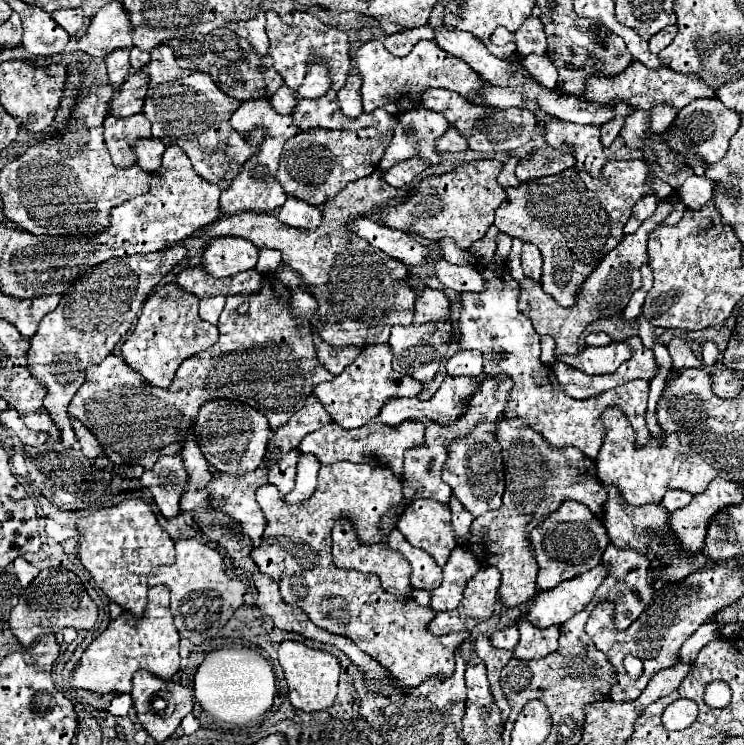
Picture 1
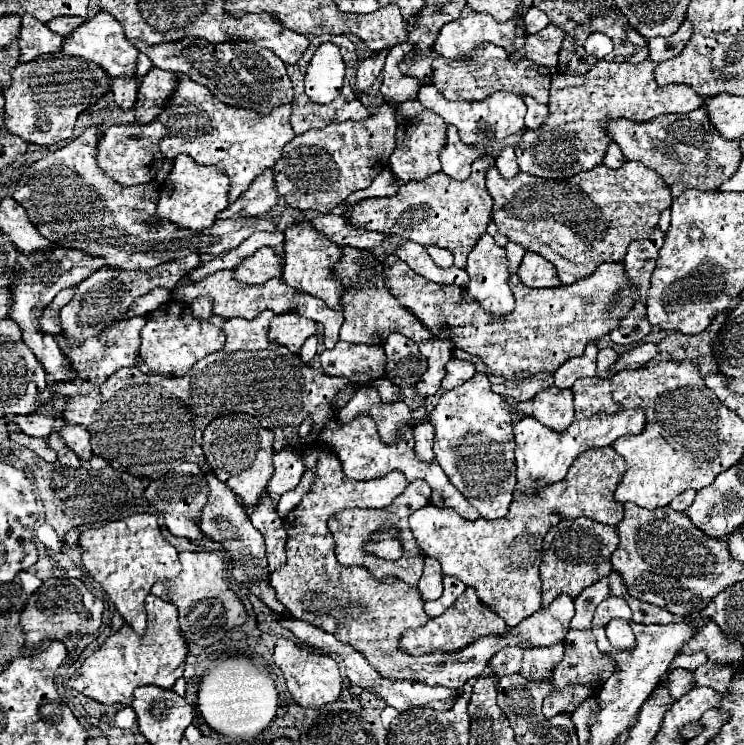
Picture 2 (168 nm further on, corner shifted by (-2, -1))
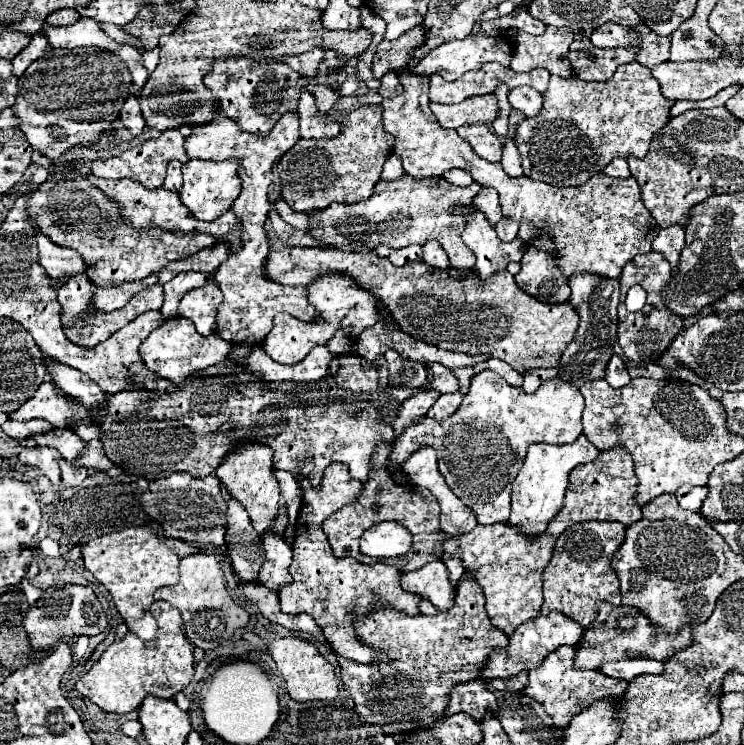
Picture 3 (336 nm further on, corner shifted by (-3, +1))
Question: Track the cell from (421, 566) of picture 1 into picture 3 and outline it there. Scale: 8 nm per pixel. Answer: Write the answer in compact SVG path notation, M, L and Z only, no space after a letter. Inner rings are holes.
M441 560L429 562L415 572L401 574L401 588L429 600L437 610L449 610L455 602L455 588L447 580L447 566Z

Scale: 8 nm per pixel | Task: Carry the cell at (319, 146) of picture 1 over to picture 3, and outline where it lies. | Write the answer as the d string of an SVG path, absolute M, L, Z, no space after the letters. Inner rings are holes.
M365 104L349 112L341 122L341 134L333 140L299 140L287 154L283 154L277 170L281 176L281 198L297 212L315 212L323 210L333 202L361 202L373 194L375 184L381 180L381 168L387 156L391 154L391 134L383 130L381 124L383 108L375 104Z

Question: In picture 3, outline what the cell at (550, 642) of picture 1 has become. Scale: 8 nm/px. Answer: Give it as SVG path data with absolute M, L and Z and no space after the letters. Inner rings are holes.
M563 646L551 652L543 664L529 672L529 684L523 690L523 694L531 696L539 704L543 704L545 712L553 718L553 724L557 728L567 728L571 718L589 708L597 700L619 700L623 692L627 690L625 680L609 678L601 674L599 670L579 670L575 668L575 646Z

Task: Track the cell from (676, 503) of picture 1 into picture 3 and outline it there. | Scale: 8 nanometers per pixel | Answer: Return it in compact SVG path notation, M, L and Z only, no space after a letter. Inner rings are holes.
M685 484L677 490L677 500L679 500L679 506L685 508L685 510L693 510L693 512L699 512L703 500L707 498L707 492L709 488L707 486L693 486L693 484Z

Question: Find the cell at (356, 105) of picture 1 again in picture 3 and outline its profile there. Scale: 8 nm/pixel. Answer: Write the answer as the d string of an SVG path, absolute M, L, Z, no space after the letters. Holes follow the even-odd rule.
M421 24L407 30L397 40L383 40L373 58L373 76L381 78L389 70L403 68L409 62L411 52L415 52L415 48L423 46L425 40L427 40L427 32L423 32Z

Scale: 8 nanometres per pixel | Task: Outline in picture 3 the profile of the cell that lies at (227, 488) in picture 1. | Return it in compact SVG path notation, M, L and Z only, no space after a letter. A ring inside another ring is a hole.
M267 532L263 536L265 562L259 572L259 584L279 592L283 584L291 584L289 564L291 564L291 548L285 538L279 538L275 532Z

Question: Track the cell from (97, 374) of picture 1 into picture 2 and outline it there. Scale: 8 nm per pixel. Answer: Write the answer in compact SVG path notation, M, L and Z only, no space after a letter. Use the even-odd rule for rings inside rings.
M266 310L254 320L244 320L244 318L234 318L234 324L226 324L226 344L220 352L214 354L214 358L204 358L198 364L204 366L198 372L180 376L180 378L166 378L160 374L144 374L136 366L134 368L122 368L116 370L102 386L94 386L94 382L82 382L78 378L76 382L62 382L60 386L52 386L42 392L40 400L42 404L50 402L54 394L68 396L66 410L64 410L64 420L74 424L74 414L90 414L94 406L102 406L102 402L110 402L118 390L126 390L126 386L146 386L150 390L150 398L166 410L166 414L174 414L178 418L178 450L182 450L182 458L186 462L196 462L204 464L204 452L202 452L202 432L212 422L216 416L230 414L230 412L246 412L256 416L262 426L270 428L276 438L274 438L274 450L282 448L318 448L322 444L330 444L334 448L334 454L340 458L342 468L346 476L350 478L378 478L384 476L392 470L400 470L410 482L416 478L422 478L430 484L432 488L432 504L434 506L448 506L454 508L462 518L466 520L476 520L480 518L478 510L470 506L470 502L462 496L460 490L456 490L442 468L432 462L420 462L414 456L414 438L412 438L412 428L406 428L402 432L402 440L394 446L386 446L380 442L374 420L370 416L358 416L346 426L336 424L336 412L332 408L332 398L338 394L342 388L346 388L348 380L340 376L328 376L318 368L308 366L302 362L300 354L290 354L286 346L278 346L268 340L268 324L270 318L274 318L274 312ZM238 348L238 350L236 350ZM240 348L250 348L250 350L240 350ZM312 416L312 422L316 426L314 432L304 440L298 440L296 428L300 422Z

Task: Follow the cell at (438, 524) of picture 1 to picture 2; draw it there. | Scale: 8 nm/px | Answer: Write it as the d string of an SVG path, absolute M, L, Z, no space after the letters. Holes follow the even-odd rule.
M610 446L586 450L586 454L580 454L572 462L562 482L538 490L534 498L514 498L508 516L502 520L478 518L476 522L468 522L454 510L426 504L408 518L410 530L420 550L442 564L444 574L456 576L466 586L474 586L482 602L496 610L512 628L542 606L538 566L542 562L544 534L560 520L578 516L588 516L602 524L618 524L622 504L614 500L612 492L624 470L624 460Z

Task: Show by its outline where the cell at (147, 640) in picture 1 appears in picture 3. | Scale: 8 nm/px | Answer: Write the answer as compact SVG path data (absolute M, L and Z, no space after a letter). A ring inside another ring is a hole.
M159 600L151 606L151 612L161 630L161 636L157 640L143 642L129 632L125 638L113 642L101 656L101 660L77 684L79 692L91 702L95 702L103 712L133 712L149 694L169 700L181 690L185 690L193 680L193 646L183 634L183 620L179 610Z

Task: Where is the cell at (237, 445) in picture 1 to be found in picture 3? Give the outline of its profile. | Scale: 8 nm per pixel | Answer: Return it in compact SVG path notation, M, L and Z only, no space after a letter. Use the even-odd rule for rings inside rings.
M241 442L235 452L231 452L225 462L217 468L217 478L223 482L227 492L249 512L253 528L263 536L273 528L273 522L279 514L279 484L273 472L273 454L269 446Z

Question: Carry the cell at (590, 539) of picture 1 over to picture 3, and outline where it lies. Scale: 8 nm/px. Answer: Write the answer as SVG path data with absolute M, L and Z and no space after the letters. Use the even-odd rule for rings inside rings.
M581 522L567 528L559 536L553 558L543 572L545 602L541 614L561 612L581 624L581 628L591 628L595 622L595 612L599 612L599 600L607 600L609 604L619 606L621 592L617 574L611 568L611 558L623 540L625 526L619 522Z

